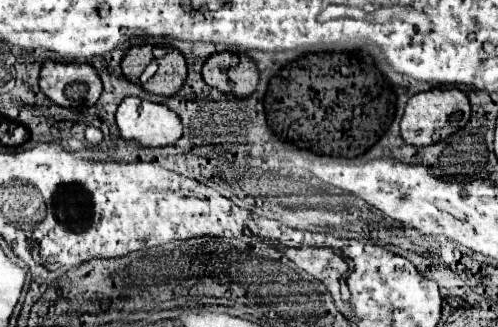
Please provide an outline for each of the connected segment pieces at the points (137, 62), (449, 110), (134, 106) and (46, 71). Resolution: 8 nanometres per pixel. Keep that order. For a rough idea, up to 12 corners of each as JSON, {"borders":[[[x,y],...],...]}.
{"borders":[[[148,44],[128,48],[122,72],[138,84],[140,72],[148,66]],[[458,88],[414,94],[402,138],[428,146],[460,130],[470,104]],[[138,96],[120,102],[124,140],[168,146],[182,136],[176,112]],[[42,62],[40,90],[64,108],[102,94],[90,64]]]}

